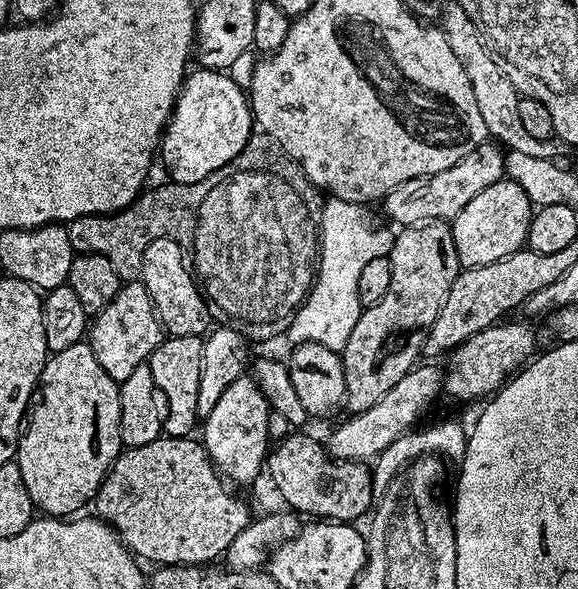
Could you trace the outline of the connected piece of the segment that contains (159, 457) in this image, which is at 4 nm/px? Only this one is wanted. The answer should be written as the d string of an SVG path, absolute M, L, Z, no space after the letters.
M163 434L156 442L148 442L148 446L118 453L98 487L92 508L98 511L97 519L110 525L139 561L151 560L154 566L206 566L226 553L236 534L248 527L252 519L249 506L233 490L197 439Z

